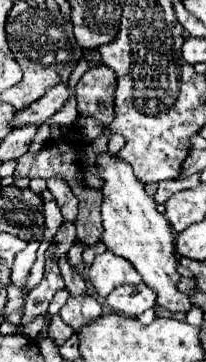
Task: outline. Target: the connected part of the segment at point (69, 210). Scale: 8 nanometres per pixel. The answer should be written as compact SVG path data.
M59 176L49 178L49 180L47 180L47 190L53 194L57 206L61 208L63 220L65 220L65 222L73 222L75 216L77 216L77 198L73 196L71 188L67 186L67 182L61 180Z

